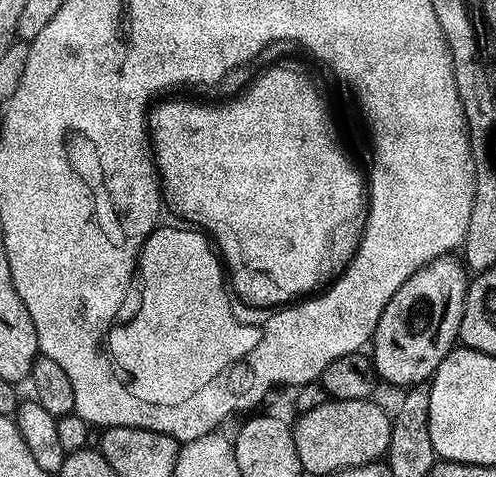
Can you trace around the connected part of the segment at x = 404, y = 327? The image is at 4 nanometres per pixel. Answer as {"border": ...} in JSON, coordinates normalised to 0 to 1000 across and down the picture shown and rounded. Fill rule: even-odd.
{"border":[[[893,537],[859,547],[853,558],[843,560],[837,574],[827,574],[823,587],[806,595],[806,604],[794,608],[794,618],[782,629],[774,654],[762,658],[762,677],[750,696],[754,780],[772,803],[825,813],[875,790],[879,771],[895,755],[895,746],[903,746],[903,738],[917,732],[923,717],[942,597],[944,574],[933,551],[921,539]]]}

